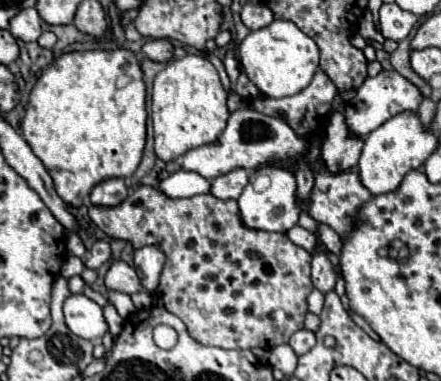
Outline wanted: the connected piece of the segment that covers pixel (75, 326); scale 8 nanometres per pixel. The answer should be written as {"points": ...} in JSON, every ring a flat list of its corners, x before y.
{"points":[[72,294,64,302,64,316,66,316,66,326,84,340,96,340,108,332,102,308,84,294]]}

